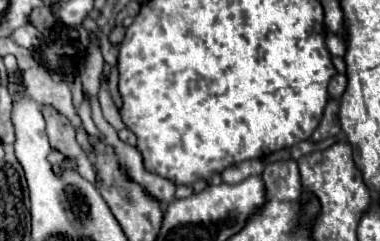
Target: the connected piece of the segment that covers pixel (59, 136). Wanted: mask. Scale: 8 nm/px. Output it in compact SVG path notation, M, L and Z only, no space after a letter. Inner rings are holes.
M41 106L41 112L47 122L47 136L51 140L51 146L59 150L63 156L69 156L77 164L77 172L87 178L89 182L95 182L95 170L93 164L89 162L87 154L75 140L75 128L69 122L67 116L63 116L57 108L53 106Z

